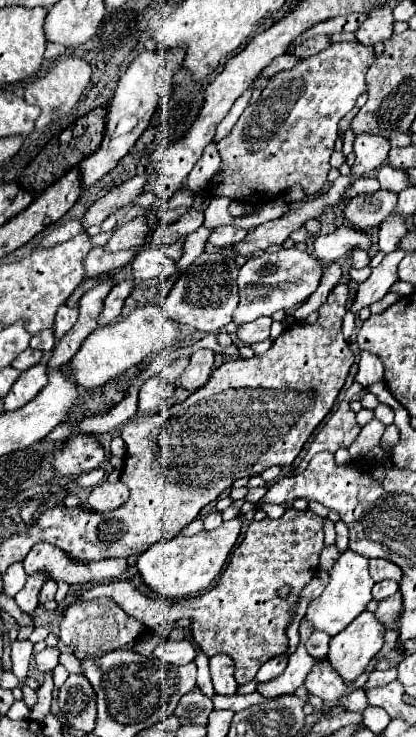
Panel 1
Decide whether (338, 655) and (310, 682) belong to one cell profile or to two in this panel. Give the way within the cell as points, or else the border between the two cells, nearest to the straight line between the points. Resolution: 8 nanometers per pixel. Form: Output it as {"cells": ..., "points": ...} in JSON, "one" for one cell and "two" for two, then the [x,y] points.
{"cells":"two","points":[[325,659],[329,660],[334,672],[338,673],[338,676],[342,679],[342,684],[346,684],[347,687],[351,687],[365,672]]}

